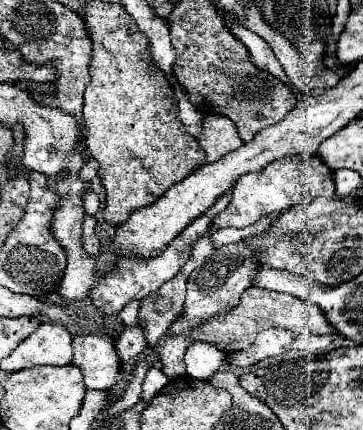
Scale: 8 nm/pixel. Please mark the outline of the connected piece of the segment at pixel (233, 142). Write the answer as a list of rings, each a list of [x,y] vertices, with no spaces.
[[[205,115],[197,143],[205,151],[207,163],[219,161],[223,155],[239,149],[243,145],[235,125],[225,115]]]

